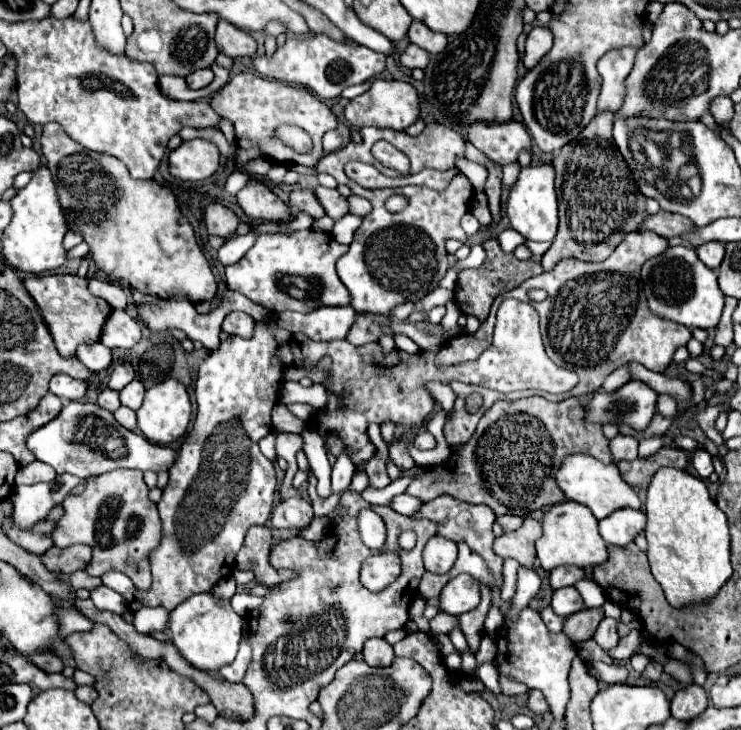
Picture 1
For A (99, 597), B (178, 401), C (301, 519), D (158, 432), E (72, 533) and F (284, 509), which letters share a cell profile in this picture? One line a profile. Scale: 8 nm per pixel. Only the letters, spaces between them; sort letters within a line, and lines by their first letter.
A
B D
C F
E

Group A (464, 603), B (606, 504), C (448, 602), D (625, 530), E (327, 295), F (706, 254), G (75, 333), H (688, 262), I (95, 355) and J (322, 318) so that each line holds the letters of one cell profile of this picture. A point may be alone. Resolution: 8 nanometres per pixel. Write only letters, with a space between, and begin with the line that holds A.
A C
B
D
E
F
G
H
I
J

